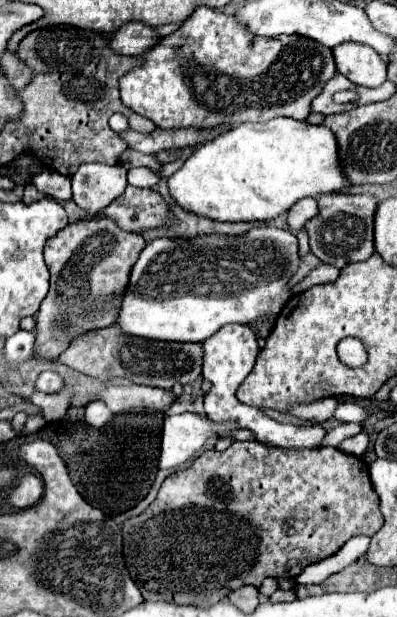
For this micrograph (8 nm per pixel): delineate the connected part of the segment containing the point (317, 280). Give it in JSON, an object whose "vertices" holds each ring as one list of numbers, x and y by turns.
{"vertices":[[320,263,320,265,318,265,316,269,312,269,300,283,296,283,296,285,292,287,292,293,296,295,296,293,304,293,304,291,308,291,308,289,312,289,312,287,316,287,316,285,334,283,334,281,338,279,338,275,340,275,340,271,338,271,336,267]]}

